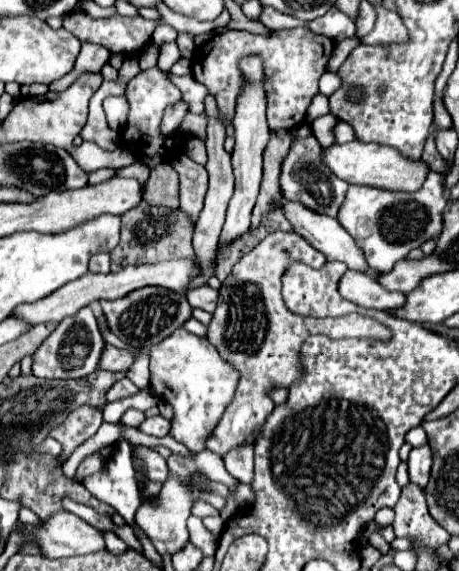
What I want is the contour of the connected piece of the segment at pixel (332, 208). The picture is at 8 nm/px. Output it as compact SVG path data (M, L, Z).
M314 136L308 138L294 138L288 156L282 162L282 170L280 170L280 190L284 192L286 200L296 200L302 202L304 206L308 206L310 210L318 212L318 214L328 214L328 216L336 216L338 208L344 202L346 190L348 190L348 182L338 180L336 174L330 174L330 168L322 162L320 158L320 144Z

